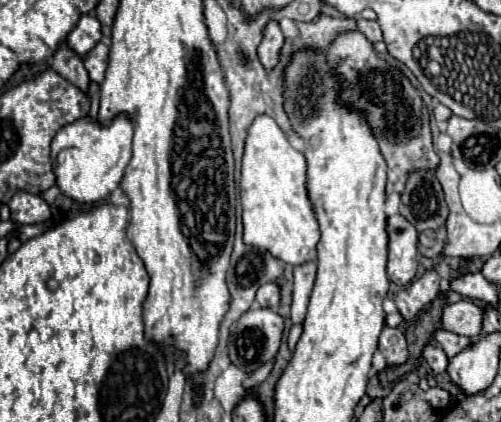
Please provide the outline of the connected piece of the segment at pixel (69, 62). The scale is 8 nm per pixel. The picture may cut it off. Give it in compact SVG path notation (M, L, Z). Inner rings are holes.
M62 45L56 55L52 57L52 69L56 73L60 73L64 79L68 79L74 87L78 87L82 93L88 95L88 87L90 87L90 79L88 73L84 69L84 61L66 45Z

